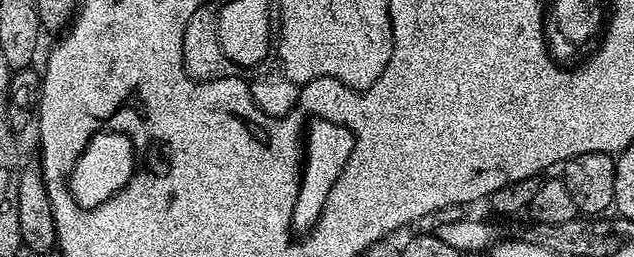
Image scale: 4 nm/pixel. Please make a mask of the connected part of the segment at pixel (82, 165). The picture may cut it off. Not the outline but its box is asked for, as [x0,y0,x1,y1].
[65,126,143,210]

